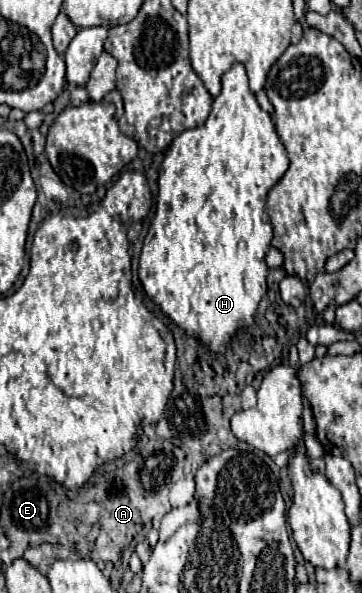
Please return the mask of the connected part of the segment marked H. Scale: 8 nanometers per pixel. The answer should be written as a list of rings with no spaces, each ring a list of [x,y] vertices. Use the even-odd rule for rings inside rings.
[[[235,64],[225,76],[223,76],[223,90],[221,94],[213,100],[213,110],[207,118],[207,122],[199,128],[193,130],[185,130],[183,134],[179,134],[169,150],[165,152],[165,160],[161,164],[161,172],[159,172],[159,194],[157,194],[157,212],[155,218],[151,222],[151,228],[143,240],[143,250],[141,250],[141,262],[139,262],[139,280],[145,288],[145,294],[149,296],[151,302],[155,302],[161,312],[175,322],[179,328],[185,330],[185,334],[189,334],[191,338],[197,338],[205,344],[205,348],[209,348],[215,354],[225,354],[227,346],[231,344],[231,338],[237,334],[237,330],[247,328],[253,324],[257,308],[261,298],[267,294],[267,264],[265,264],[265,256],[267,250],[271,248],[271,238],[273,238],[273,230],[271,230],[271,222],[269,216],[265,212],[265,200],[267,200],[267,192],[281,180],[281,176],[287,172],[289,168],[289,158],[287,152],[275,132],[275,124],[271,120],[271,116],[267,112],[263,112],[257,104],[255,94],[251,94],[249,84],[247,84],[247,74],[245,68],[241,64]]]

